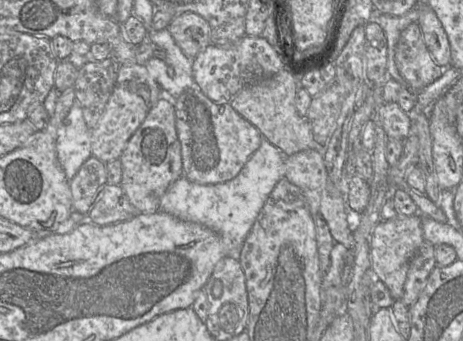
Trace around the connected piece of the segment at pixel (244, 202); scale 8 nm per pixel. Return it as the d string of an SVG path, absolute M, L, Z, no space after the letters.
M262 136L260 147L236 177L223 183L197 184L181 176L162 196L160 210L214 231L221 237L227 256L239 260L244 241L258 214L275 185L284 177L284 160L283 153Z

